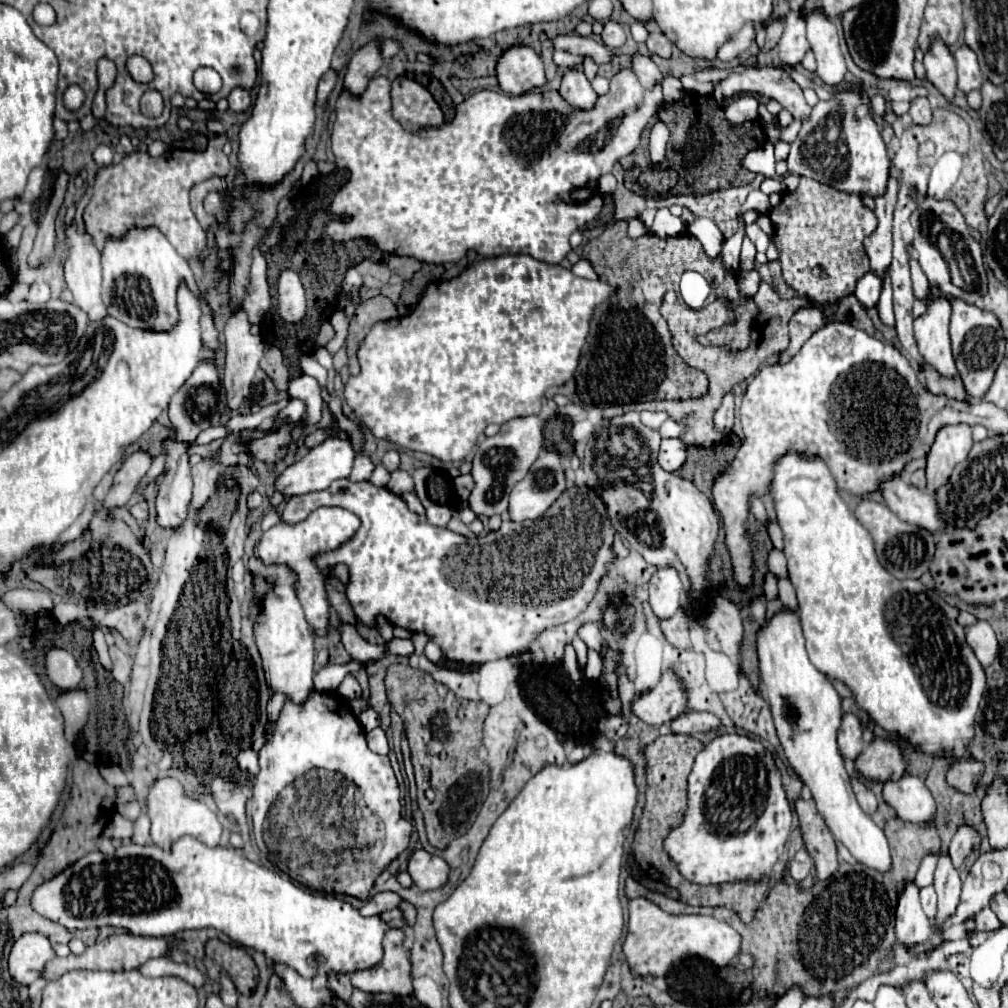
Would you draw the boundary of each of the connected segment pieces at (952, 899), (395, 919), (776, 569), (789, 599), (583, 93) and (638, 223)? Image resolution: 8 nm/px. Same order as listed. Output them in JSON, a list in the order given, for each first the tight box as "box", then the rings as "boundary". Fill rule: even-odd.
[{"box":[935,852,961,926],"boundary":[[[947,852],[939,854],[939,864],[935,870],[935,890],[939,896],[939,906],[937,906],[937,920],[935,926],[939,926],[947,916],[951,916],[959,904],[959,894],[961,894],[961,880],[959,872],[955,866],[951,866],[951,858]]]},{"box":[381,908,405,928],"boundary":[[[393,908],[393,910],[387,910],[381,914],[383,922],[389,926],[389,928],[403,928],[405,926],[405,920],[403,920],[403,914],[399,908]]]},{"box":[769,550,787,576],"boundary":[[[771,550],[769,552],[769,570],[775,574],[775,576],[785,576],[787,574],[787,562],[785,562],[785,556],[781,550]]]},{"box":[777,578,797,608],"boundary":[[[777,578],[779,584],[779,600],[789,606],[789,608],[797,608],[797,598],[795,598],[795,588],[791,584],[789,578]]]},{"box":[559,68,597,108],"boundary":[[[581,68],[575,70],[565,70],[563,72],[563,82],[559,88],[559,94],[575,108],[593,108],[597,94],[591,88],[591,82],[585,78]]]},{"box":[627,216,651,238],"boundary":[[[635,216],[635,218],[629,220],[627,234],[629,234],[631,238],[639,238],[639,236],[643,236],[643,234],[647,234],[647,232],[651,232],[651,228],[649,228],[649,226],[639,218],[639,216]]]}]

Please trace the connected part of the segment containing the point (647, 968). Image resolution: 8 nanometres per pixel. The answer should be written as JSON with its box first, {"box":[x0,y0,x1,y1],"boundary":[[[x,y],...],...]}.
{"box":[623,898,741,976],"boundary":[[[635,898],[629,902],[629,906],[631,918],[627,924],[629,932],[623,944],[623,952],[627,956],[631,970],[639,976],[665,976],[685,956],[701,956],[711,960],[715,966],[727,966],[739,954],[741,936],[725,920],[717,920],[713,916],[703,914],[671,916],[645,898]]]}

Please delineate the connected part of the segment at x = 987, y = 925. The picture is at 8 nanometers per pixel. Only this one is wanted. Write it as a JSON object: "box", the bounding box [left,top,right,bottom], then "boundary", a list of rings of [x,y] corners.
{"box":[973,908,1001,930],"boundary":[[[983,908],[979,914],[973,916],[973,926],[975,930],[997,930],[1001,928],[1001,922],[997,920],[991,908]]]}

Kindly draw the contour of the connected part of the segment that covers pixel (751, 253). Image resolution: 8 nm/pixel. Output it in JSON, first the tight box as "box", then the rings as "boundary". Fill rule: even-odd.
{"box":[739,236,755,270],"boundary":[[[745,236],[743,238],[743,248],[741,248],[741,258],[739,258],[739,266],[741,270],[747,270],[747,266],[755,264],[755,246],[753,242]]]}

